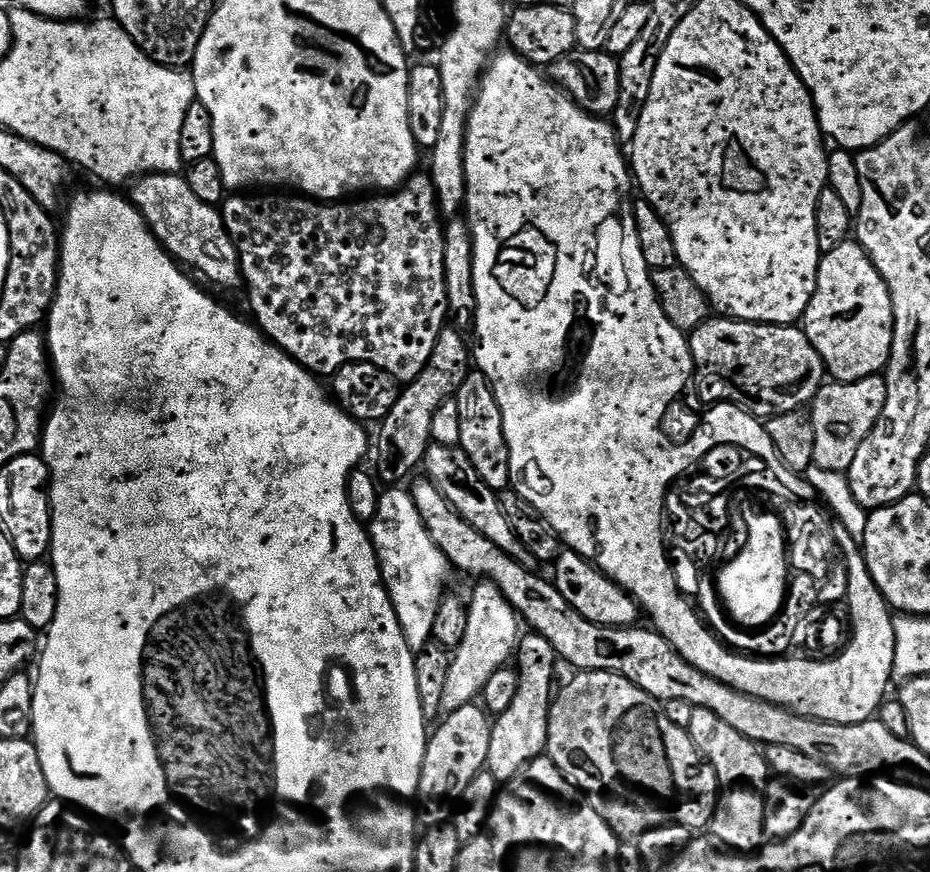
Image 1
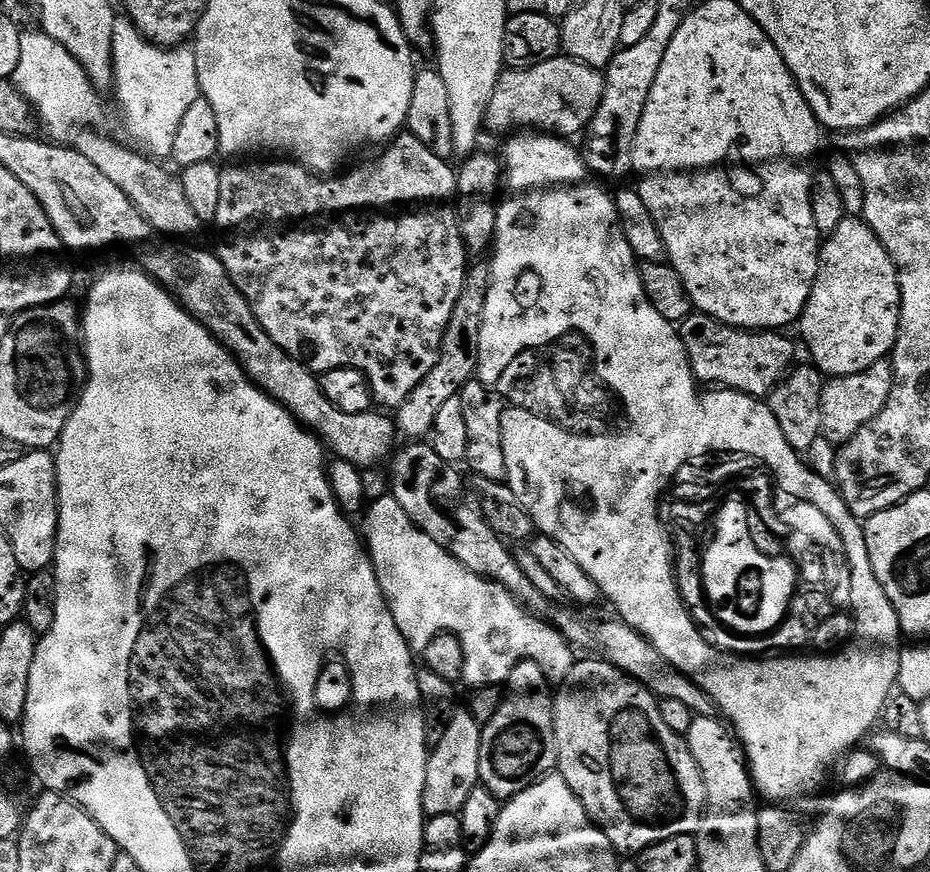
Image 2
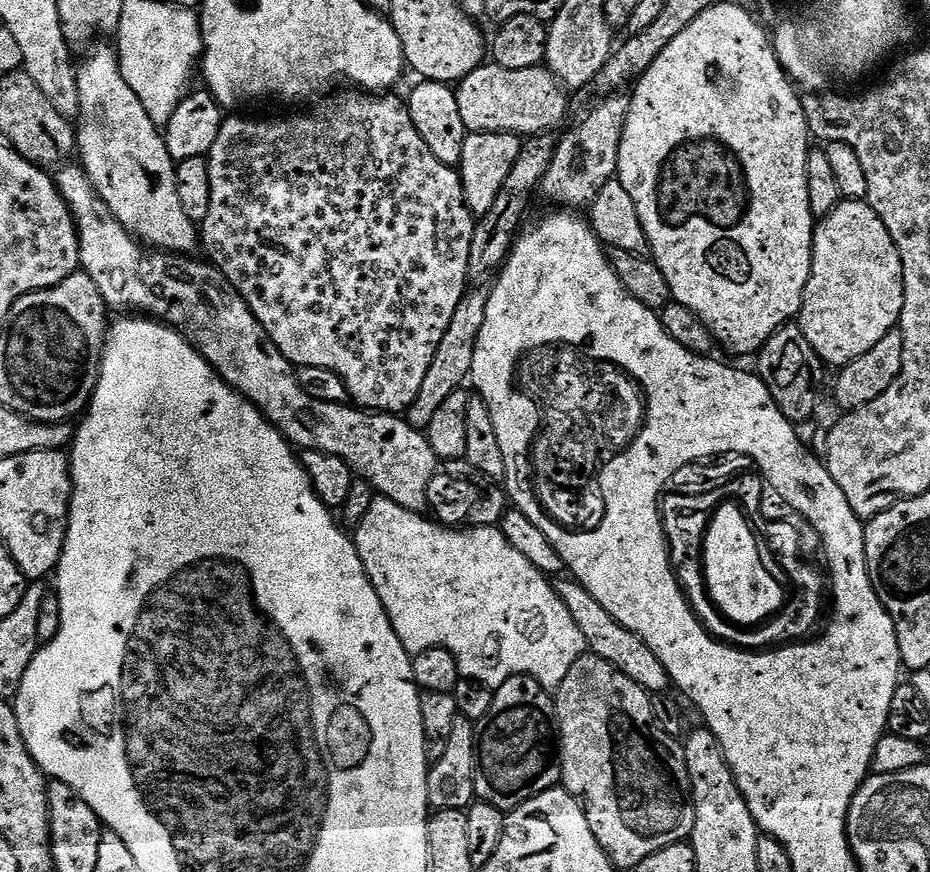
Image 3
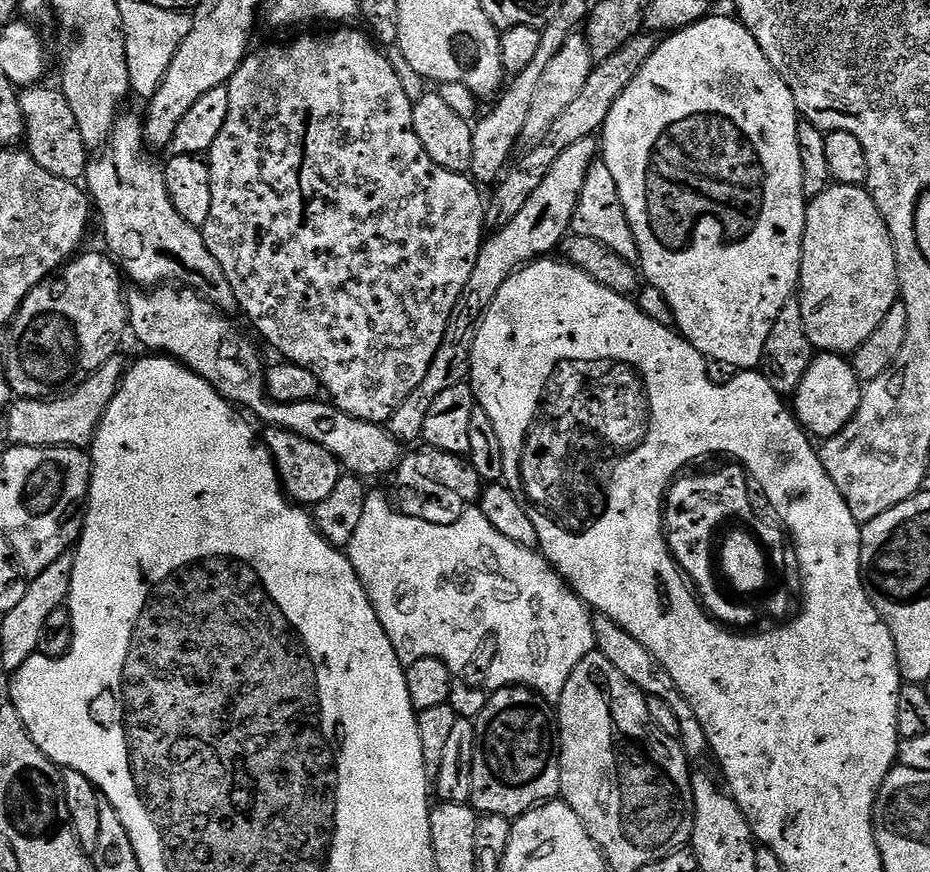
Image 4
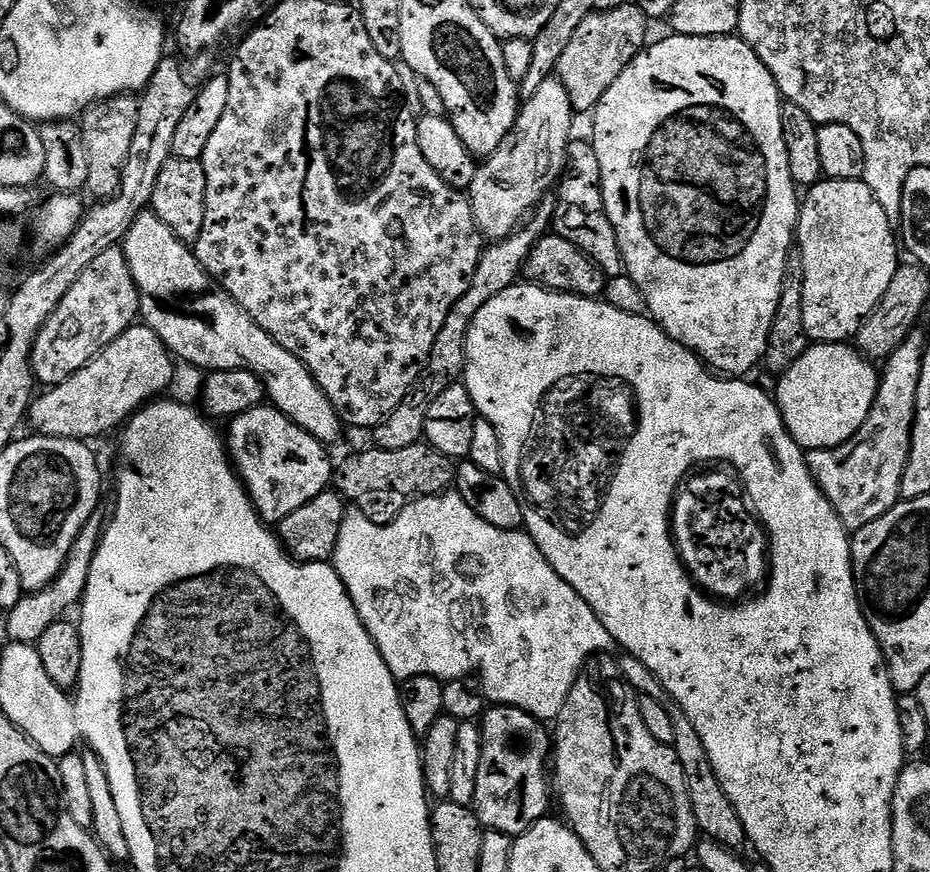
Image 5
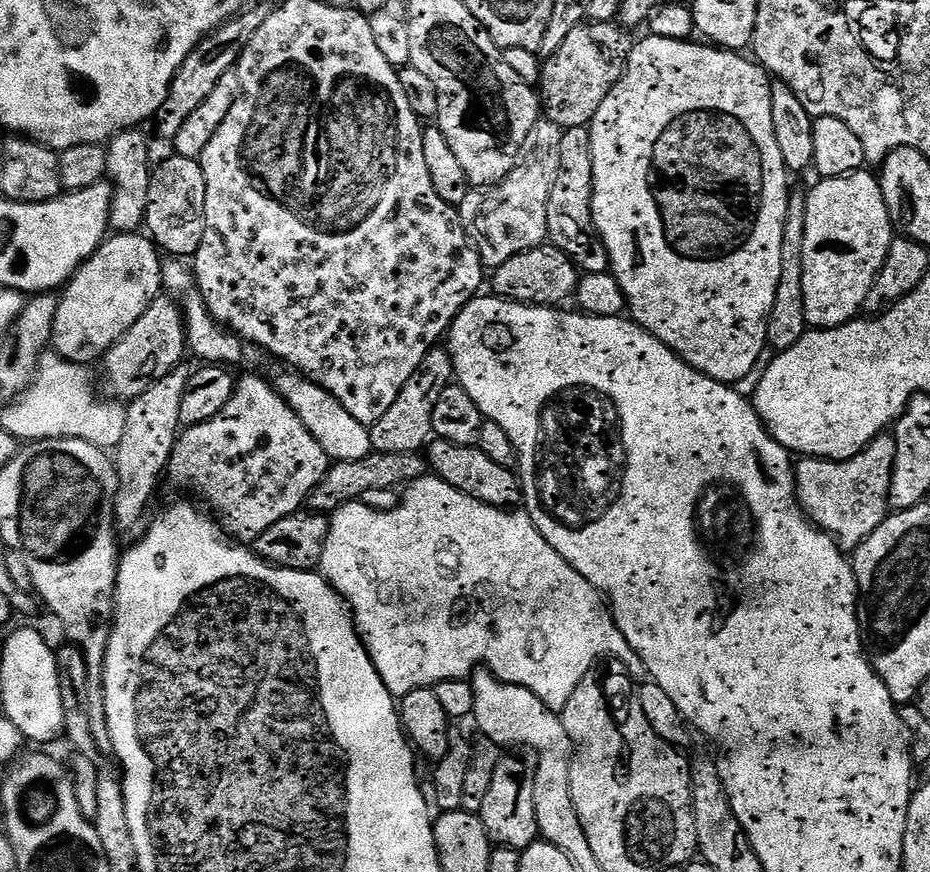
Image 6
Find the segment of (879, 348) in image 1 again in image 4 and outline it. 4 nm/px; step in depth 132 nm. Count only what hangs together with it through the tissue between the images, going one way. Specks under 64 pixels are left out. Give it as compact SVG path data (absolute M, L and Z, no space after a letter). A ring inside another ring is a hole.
M833 183L822 194L811 197L807 205L804 245L800 255L798 318L804 324L804 333L808 335L813 349L851 354L874 334L874 330L878 330L882 318L890 314L890 306L898 303L900 287L890 230L878 206L874 206L874 198L867 187L859 184Z

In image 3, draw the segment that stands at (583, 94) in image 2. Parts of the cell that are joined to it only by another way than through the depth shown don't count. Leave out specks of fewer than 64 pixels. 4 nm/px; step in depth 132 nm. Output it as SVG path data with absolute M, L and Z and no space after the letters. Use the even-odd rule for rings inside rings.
M485 62L470 74L466 74L466 78L459 80L455 85L455 90L458 110L469 132L509 132L521 138L543 136L555 133L560 119L568 112L569 93L556 79L555 74L549 72L544 66L526 70L506 70L497 64Z

